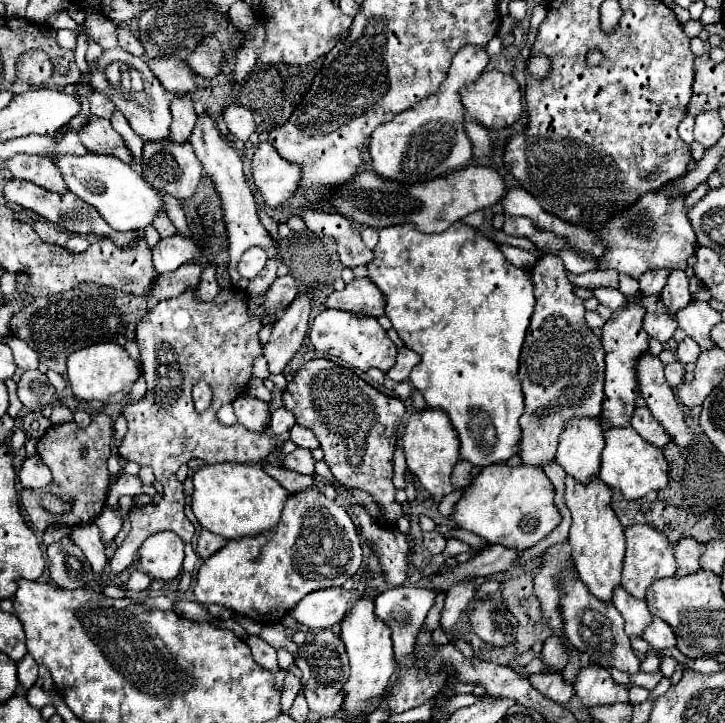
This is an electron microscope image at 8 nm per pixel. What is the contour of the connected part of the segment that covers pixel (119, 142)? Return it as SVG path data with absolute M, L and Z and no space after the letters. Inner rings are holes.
M92 116L90 122L86 124L86 128L80 132L80 140L94 154L112 154L126 164L134 162L132 152L124 144L122 136L112 128L110 120L106 120L106 118Z

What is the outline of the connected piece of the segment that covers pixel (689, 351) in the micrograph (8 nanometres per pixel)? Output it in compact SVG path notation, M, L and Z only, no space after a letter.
M684 338L676 348L676 358L682 364L694 364L698 360L698 354L700 354L700 348L692 338Z

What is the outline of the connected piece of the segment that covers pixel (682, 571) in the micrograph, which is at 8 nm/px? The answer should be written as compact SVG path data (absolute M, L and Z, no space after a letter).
M682 538L674 546L674 556L678 562L676 576L688 576L688 574L694 574L696 570L700 570L700 566L698 566L700 544L694 538Z

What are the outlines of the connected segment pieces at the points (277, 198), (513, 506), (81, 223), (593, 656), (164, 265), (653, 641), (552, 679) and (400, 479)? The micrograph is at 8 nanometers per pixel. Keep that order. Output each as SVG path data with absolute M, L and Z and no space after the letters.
M262 142L254 152L250 172L256 190L264 198L264 208L282 208L282 204L298 190L298 164L290 164L284 158L280 158L268 142Z
M496 464L480 470L456 502L450 520L458 528L474 532L488 544L506 544L506 548L526 550L560 524L560 514L554 506L554 486L542 470L534 466L510 468L506 464Z
M12 178L6 186L4 186L4 200L8 204L16 204L16 206L22 206L26 210L32 210L36 214L40 214L42 218L46 218L48 222L54 222L58 226L62 226L64 230L68 232L74 232L74 234L94 234L94 236L104 236L104 238L110 238L114 240L116 244L134 244L134 240L140 236L138 232L116 232L112 230L106 220L102 220L102 216L98 216L98 212L94 208L90 208L90 204L86 204L84 200L78 200L78 196L74 196L72 192L66 192L66 194L54 194L46 188L38 188L36 184L30 184L28 180L18 180L18 178Z
M566 578L564 586L566 586L566 596L562 598L562 616L566 622L564 630L574 648L586 652L590 662L602 668L618 668L620 672L626 672L630 676L640 672L640 660L636 658L628 642L628 636L624 634L624 620L612 606L612 602L600 602L594 596L590 596L580 578Z
M180 234L162 238L154 248L152 248L152 264L156 274L166 274L176 270L180 264L188 260L196 260L200 254L200 248L196 240L184 238Z
M654 618L652 624L646 628L646 632L642 634L642 638L656 650L668 650L668 648L676 648L676 638L670 630L670 626L662 620L662 618Z
M536 674L534 676L534 688L542 694L554 700L556 704L564 704L570 700L574 690L560 678L560 674Z
M397 446L393 456L394 462L394 476L392 478L394 486L396 489L405 489L405 471L407 470L405 455L403 448Z

